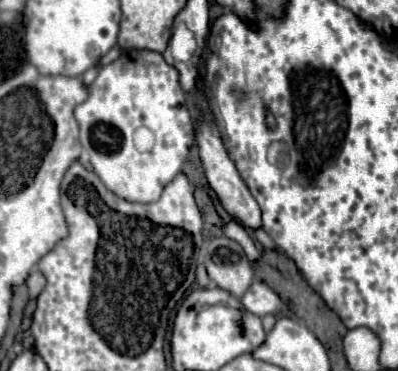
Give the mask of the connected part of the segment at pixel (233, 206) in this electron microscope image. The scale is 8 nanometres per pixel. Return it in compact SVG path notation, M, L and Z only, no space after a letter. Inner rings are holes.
M201 119L197 129L195 129L195 139L197 139L197 147L199 147L199 157L201 157L201 163L203 163L203 169L205 169L205 177L211 185L211 189L217 193L223 209L233 217L237 219L241 225L247 225L251 229L257 229L261 227L261 209L257 205L257 201L253 199L253 195L249 193L249 189L245 187L243 179L239 177L239 171L235 167L235 163L231 161L229 153L225 151L223 147L223 141L221 137L215 133L215 127L209 119Z

